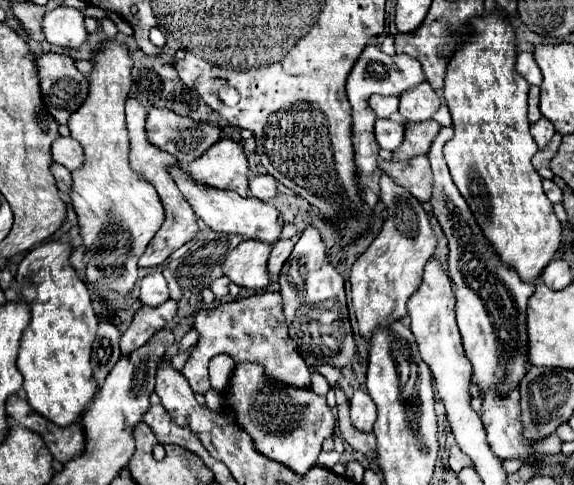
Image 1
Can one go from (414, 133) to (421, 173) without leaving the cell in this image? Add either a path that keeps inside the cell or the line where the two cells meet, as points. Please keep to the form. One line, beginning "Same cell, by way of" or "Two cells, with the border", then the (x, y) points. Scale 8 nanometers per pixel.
Two cells, with the border (393, 159), (398, 160), (399, 162), (406, 162), (407, 160), (412, 160), (417, 156), (427, 155)

